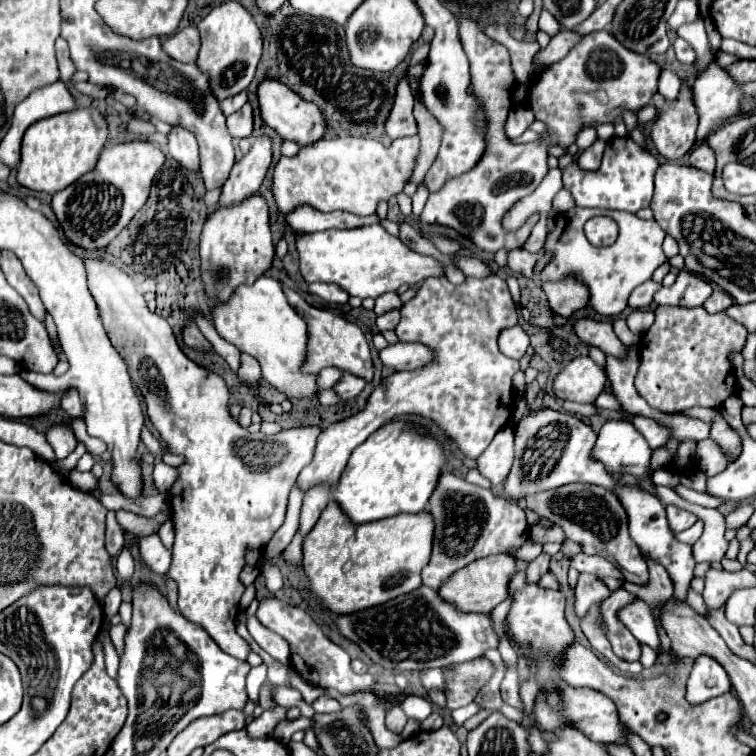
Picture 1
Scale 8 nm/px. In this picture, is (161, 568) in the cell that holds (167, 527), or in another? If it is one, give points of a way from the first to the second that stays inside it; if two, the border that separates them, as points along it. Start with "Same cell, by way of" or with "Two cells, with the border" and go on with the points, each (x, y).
Two cells, with the border (158, 533), (163, 544), (165, 545), (165, 548), (173, 550)

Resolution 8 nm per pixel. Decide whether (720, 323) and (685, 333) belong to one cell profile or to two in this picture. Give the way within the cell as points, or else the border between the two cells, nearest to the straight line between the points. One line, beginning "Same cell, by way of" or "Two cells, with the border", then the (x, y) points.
Same cell, by way of (700, 328)

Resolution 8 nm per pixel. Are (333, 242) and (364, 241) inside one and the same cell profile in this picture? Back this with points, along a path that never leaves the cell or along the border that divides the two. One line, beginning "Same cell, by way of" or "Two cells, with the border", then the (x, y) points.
Same cell, by way of (349, 240)

